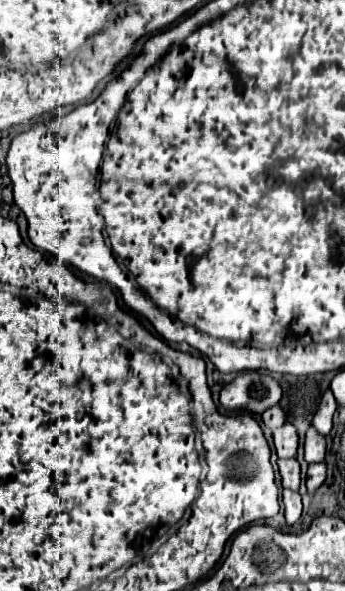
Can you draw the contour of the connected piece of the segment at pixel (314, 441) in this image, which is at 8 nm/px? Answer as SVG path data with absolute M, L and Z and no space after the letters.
M310 427L308 433L306 433L306 439L304 439L304 451L306 451L306 461L308 461L308 463L324 461L326 439L324 439L324 435L320 435L314 427Z

